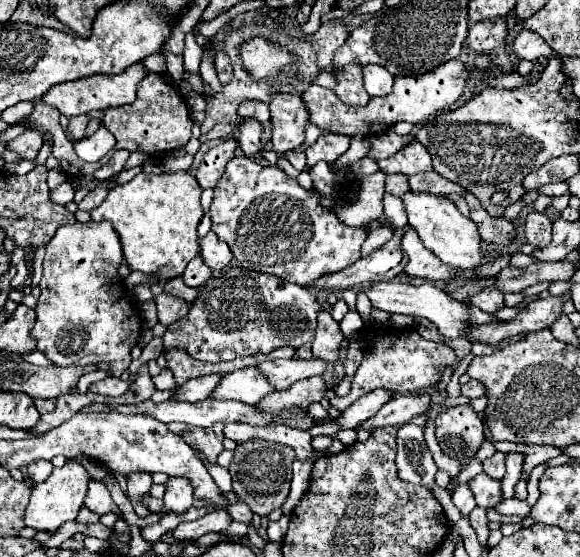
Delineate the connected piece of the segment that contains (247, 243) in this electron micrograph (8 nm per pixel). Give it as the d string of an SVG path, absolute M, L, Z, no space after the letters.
M232 158L214 188L210 206L212 230L228 242L242 268L280 276L306 286L316 278L342 270L360 260L360 246L368 232L346 226L332 208L320 204L316 190L306 190L278 166L264 166L252 158Z

